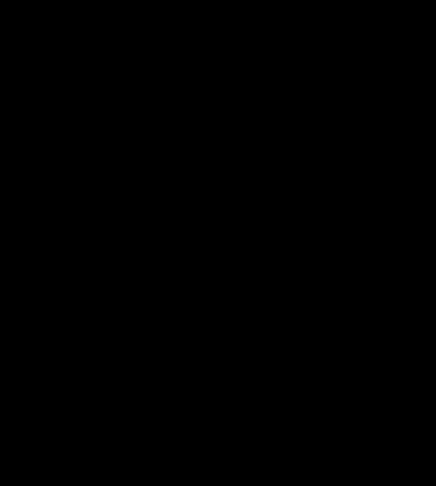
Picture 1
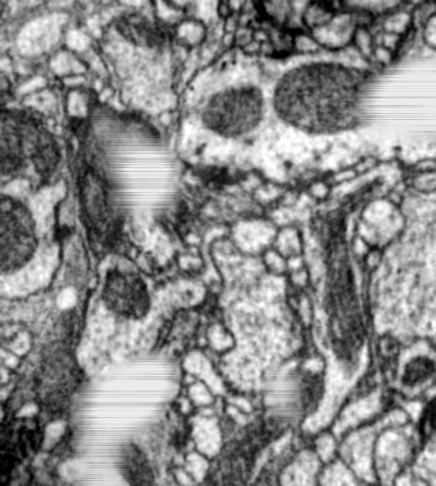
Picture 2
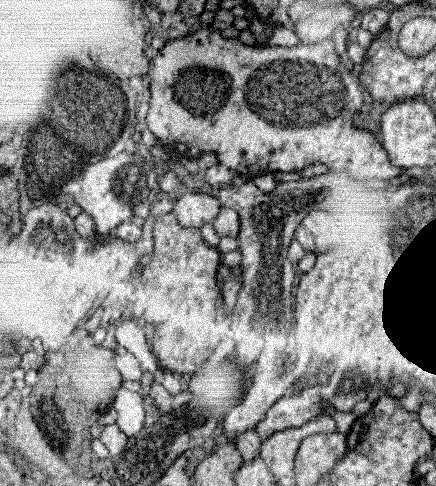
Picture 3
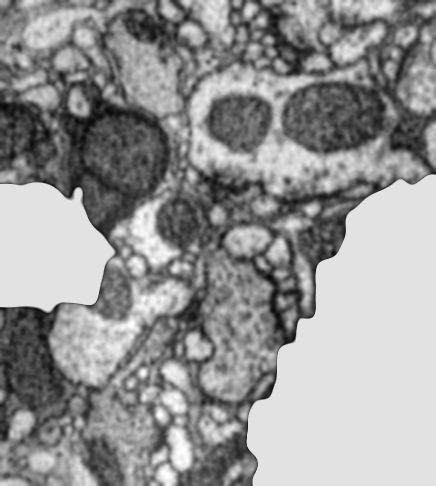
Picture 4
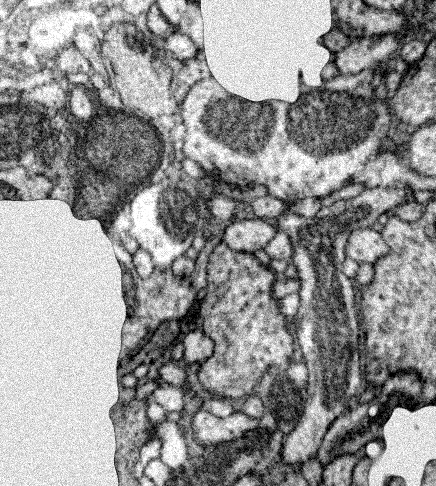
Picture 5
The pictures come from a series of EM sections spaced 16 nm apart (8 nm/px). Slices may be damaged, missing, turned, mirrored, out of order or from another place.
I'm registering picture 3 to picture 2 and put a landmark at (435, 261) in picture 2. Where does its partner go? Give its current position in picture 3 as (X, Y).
(366, 280)

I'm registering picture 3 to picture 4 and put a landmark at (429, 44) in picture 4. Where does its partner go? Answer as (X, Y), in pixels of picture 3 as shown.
(397, 30)

